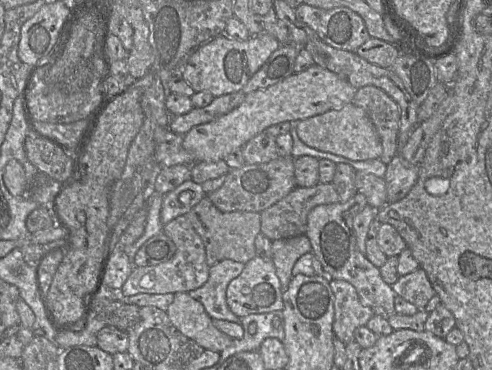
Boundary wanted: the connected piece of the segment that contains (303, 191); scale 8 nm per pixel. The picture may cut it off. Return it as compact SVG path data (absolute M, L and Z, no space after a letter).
M318 183L312 187L295 187L287 196L260 212L261 234L272 241L305 235L310 211L318 205L340 202L332 183Z

